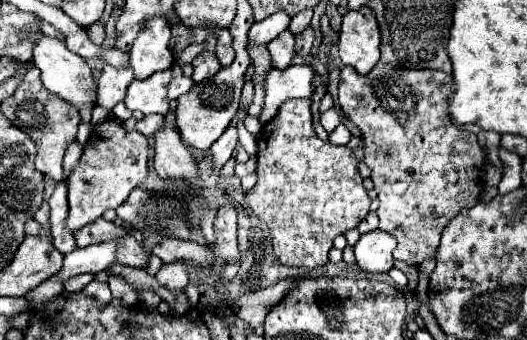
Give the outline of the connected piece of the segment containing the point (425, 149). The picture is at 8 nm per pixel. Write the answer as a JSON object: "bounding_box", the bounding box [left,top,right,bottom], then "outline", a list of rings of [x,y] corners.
{"bounding_box":[339,65,485,265],"outline":[[[377,65],[369,75],[357,75],[353,67],[343,67],[341,69],[341,83],[339,83],[339,103],[343,113],[359,127],[361,131],[361,141],[363,141],[363,163],[371,169],[371,181],[373,181],[373,189],[377,191],[377,199],[379,199],[379,229],[385,229],[389,235],[393,235],[397,239],[397,247],[393,251],[395,259],[401,259],[409,265],[421,265],[425,259],[435,259],[437,257],[437,247],[439,247],[439,239],[443,229],[449,225],[449,221],[453,217],[457,217],[457,213],[461,209],[473,207],[479,201],[479,171],[483,167],[485,161],[485,153],[477,141],[475,133],[469,133],[465,129],[459,129],[451,123],[449,115],[447,115],[447,107],[449,107],[449,99],[453,93],[453,77],[437,71],[437,69],[403,69],[403,67],[393,67],[393,65]]]}

